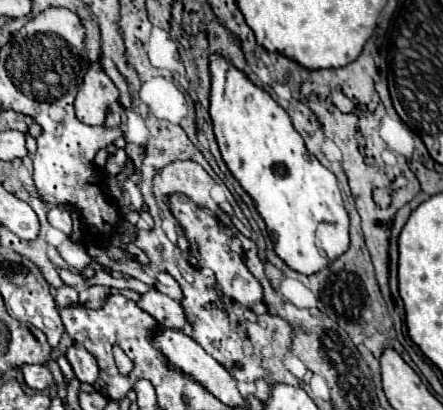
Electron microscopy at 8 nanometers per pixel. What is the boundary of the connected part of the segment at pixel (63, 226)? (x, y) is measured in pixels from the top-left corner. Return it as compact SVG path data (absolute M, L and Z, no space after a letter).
M61 206L51 208L49 214L47 214L47 220L49 220L49 224L51 224L53 228L59 228L59 230L65 232L65 234L71 232L71 214L69 214L65 208L61 208Z

